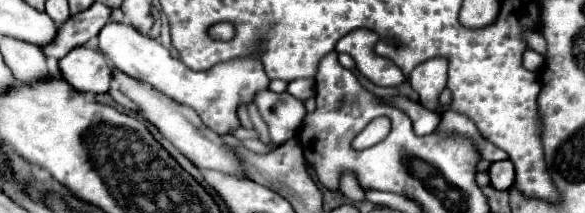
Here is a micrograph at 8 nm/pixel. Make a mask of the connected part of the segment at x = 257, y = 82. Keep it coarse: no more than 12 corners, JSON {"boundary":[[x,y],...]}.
{"boundary":[[123,22],[101,30],[111,66],[191,106],[217,134],[269,88],[257,52],[189,70]]}

